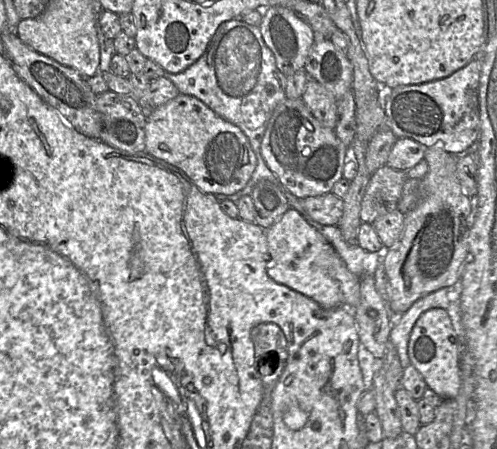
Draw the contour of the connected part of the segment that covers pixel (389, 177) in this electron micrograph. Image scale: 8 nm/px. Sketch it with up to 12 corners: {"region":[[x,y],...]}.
{"region":[[384,165],[367,185],[360,220],[397,209],[407,172]]}

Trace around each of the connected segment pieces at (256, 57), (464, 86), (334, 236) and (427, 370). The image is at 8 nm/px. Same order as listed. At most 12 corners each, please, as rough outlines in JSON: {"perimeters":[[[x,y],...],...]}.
{"perimeters":[[[231,19],[202,56],[166,73],[247,136],[247,185],[280,184],[261,155],[286,76],[260,28]],[[479,63],[393,88],[385,124],[450,153],[480,134]],[[305,219],[331,243],[350,272],[374,276],[383,253],[348,243],[337,225]],[[447,310],[418,318],[408,356],[443,400],[462,385],[459,339]]]}

